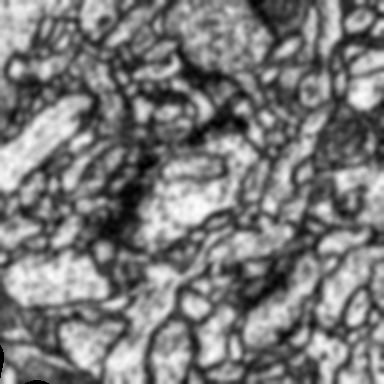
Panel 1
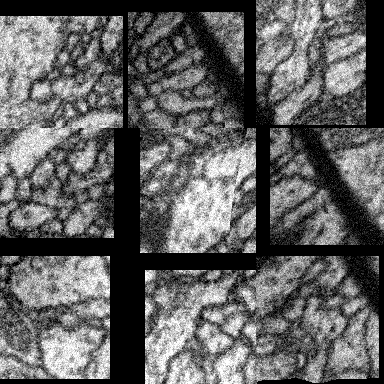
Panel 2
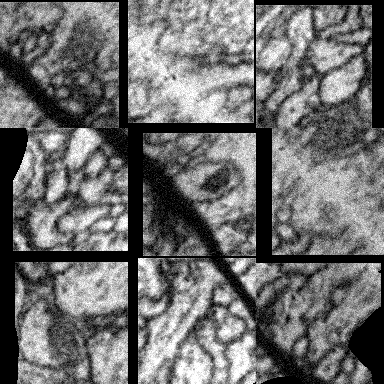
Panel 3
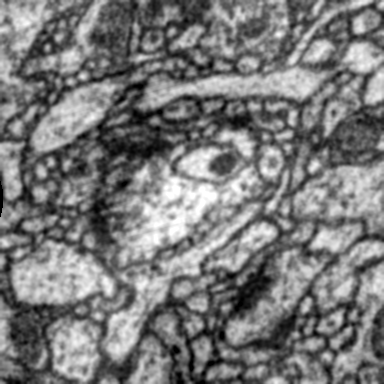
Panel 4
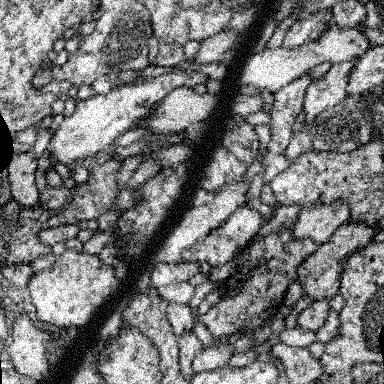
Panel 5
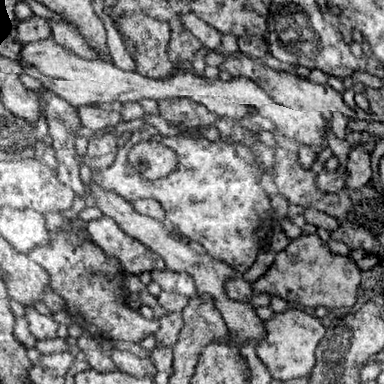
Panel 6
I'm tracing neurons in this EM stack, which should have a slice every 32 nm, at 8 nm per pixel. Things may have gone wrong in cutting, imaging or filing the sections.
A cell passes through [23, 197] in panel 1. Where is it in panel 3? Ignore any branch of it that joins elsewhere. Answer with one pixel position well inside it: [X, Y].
[97, 162]

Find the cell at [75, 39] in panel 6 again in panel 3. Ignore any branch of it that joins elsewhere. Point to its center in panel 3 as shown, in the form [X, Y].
[276, 55]

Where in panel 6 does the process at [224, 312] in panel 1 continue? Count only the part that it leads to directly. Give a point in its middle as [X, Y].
[161, 358]

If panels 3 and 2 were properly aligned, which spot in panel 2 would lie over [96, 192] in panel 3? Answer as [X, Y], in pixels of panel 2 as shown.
[44, 195]

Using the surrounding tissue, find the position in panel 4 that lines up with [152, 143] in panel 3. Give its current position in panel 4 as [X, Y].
[167, 117]

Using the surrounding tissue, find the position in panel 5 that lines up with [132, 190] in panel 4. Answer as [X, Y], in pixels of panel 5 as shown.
[156, 206]

